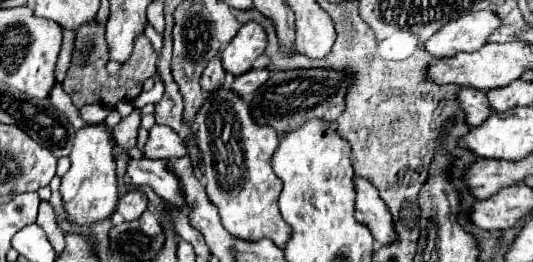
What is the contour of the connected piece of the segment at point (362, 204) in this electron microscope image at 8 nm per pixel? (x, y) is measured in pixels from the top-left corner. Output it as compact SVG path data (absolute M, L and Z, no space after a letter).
M354 177L354 187L356 187L356 219L358 223L366 225L372 233L372 237L378 243L392 243L396 241L396 233L394 233L394 223L390 219L390 211L386 209L386 205L382 203L378 189L374 185L370 185L370 181L366 179L356 179Z

